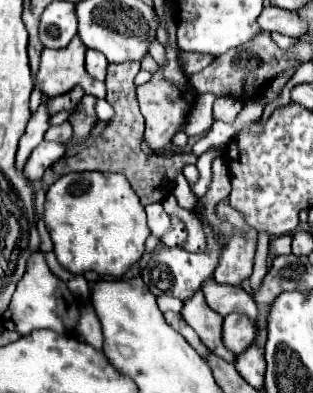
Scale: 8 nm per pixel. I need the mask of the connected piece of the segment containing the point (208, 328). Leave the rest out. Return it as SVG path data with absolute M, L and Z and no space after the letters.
M198 289L194 293L194 297L184 301L182 307L182 317L184 321L198 333L198 337L202 339L202 343L216 353L218 357L234 363L234 353L230 353L224 345L222 345L222 315L214 313L206 301L204 301L204 293L202 289Z

